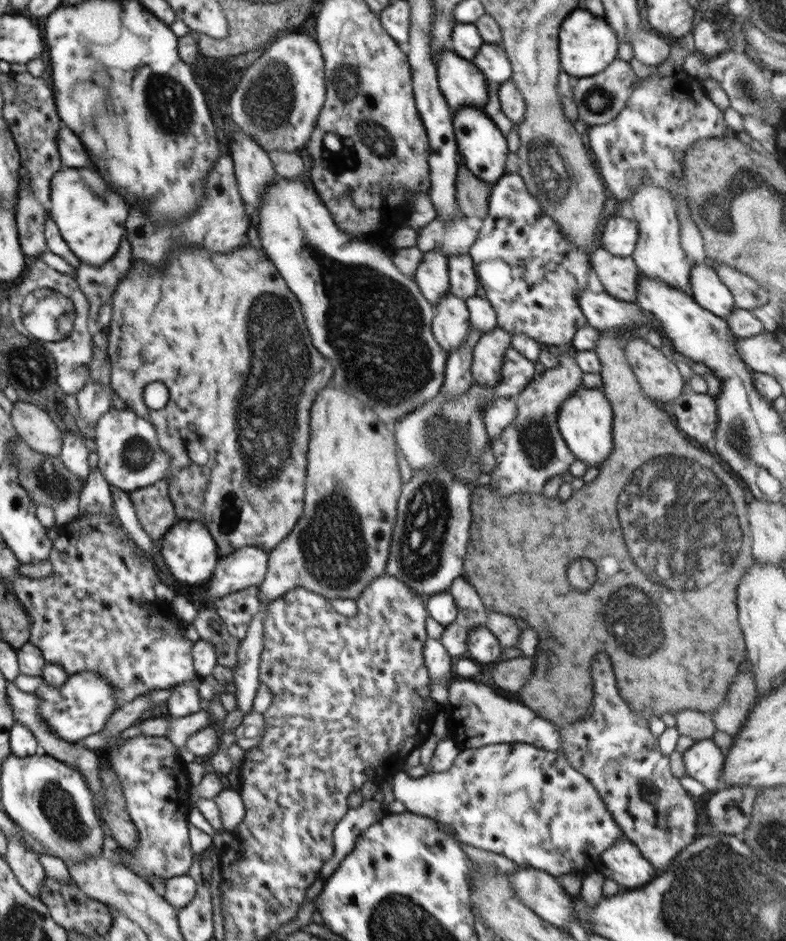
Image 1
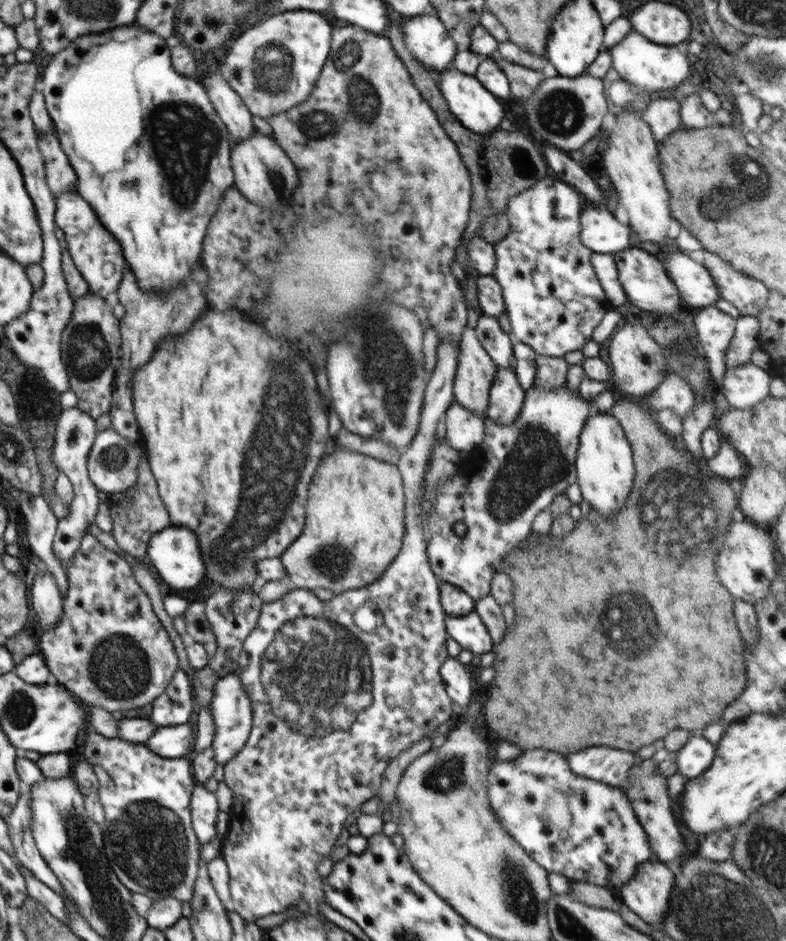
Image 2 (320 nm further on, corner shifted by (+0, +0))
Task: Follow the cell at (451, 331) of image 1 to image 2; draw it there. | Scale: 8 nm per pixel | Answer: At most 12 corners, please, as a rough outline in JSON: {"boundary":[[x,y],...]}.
{"boundary":[[466,327],[454,402],[486,417],[497,364]]}

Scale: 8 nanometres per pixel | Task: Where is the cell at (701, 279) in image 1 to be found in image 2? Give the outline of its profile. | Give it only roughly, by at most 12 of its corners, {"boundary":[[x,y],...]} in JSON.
{"boundary":[[680,250],[662,261],[685,308],[714,305],[707,268]]}

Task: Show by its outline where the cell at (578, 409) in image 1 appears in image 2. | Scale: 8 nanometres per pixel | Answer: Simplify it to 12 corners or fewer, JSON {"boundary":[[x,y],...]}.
{"boundary":[[612,414],[584,422],[575,467],[598,514],[626,504],[633,447]]}

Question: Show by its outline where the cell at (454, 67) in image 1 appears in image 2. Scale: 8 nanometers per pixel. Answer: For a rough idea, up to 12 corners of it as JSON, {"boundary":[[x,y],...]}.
{"boundary":[[437,15],[402,16],[406,48],[430,72],[457,44]]}

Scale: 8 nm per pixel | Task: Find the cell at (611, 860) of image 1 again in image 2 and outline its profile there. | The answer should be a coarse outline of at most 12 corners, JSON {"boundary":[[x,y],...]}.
{"boundary":[[658,858],[618,891],[644,922],[661,924],[675,874]]}

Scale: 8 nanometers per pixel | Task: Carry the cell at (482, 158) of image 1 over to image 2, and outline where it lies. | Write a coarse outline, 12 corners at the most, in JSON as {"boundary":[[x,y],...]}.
{"boundary":[[436,75],[451,113],[478,136],[499,129],[504,108],[475,75]]}

